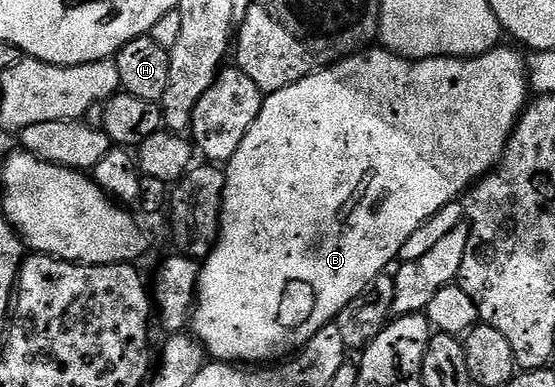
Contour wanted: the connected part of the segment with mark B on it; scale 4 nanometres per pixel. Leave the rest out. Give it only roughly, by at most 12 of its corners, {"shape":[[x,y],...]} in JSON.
{"shape":[[516,50],[267,95],[190,330],[272,364],[504,157]]}

